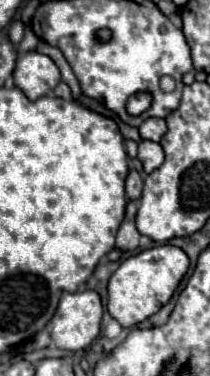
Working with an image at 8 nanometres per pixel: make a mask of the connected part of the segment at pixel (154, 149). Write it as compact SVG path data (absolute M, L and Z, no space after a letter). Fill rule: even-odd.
M140 141L138 143L138 159L144 165L144 173L152 173L164 163L164 151L154 141Z

